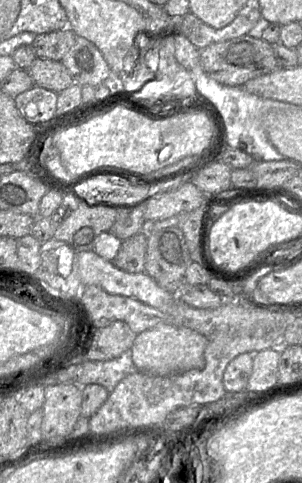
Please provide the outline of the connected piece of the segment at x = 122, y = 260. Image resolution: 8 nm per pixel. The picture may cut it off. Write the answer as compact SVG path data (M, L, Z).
M147 228L122 241L117 255L111 262L127 273L143 273L145 272L146 251Z

